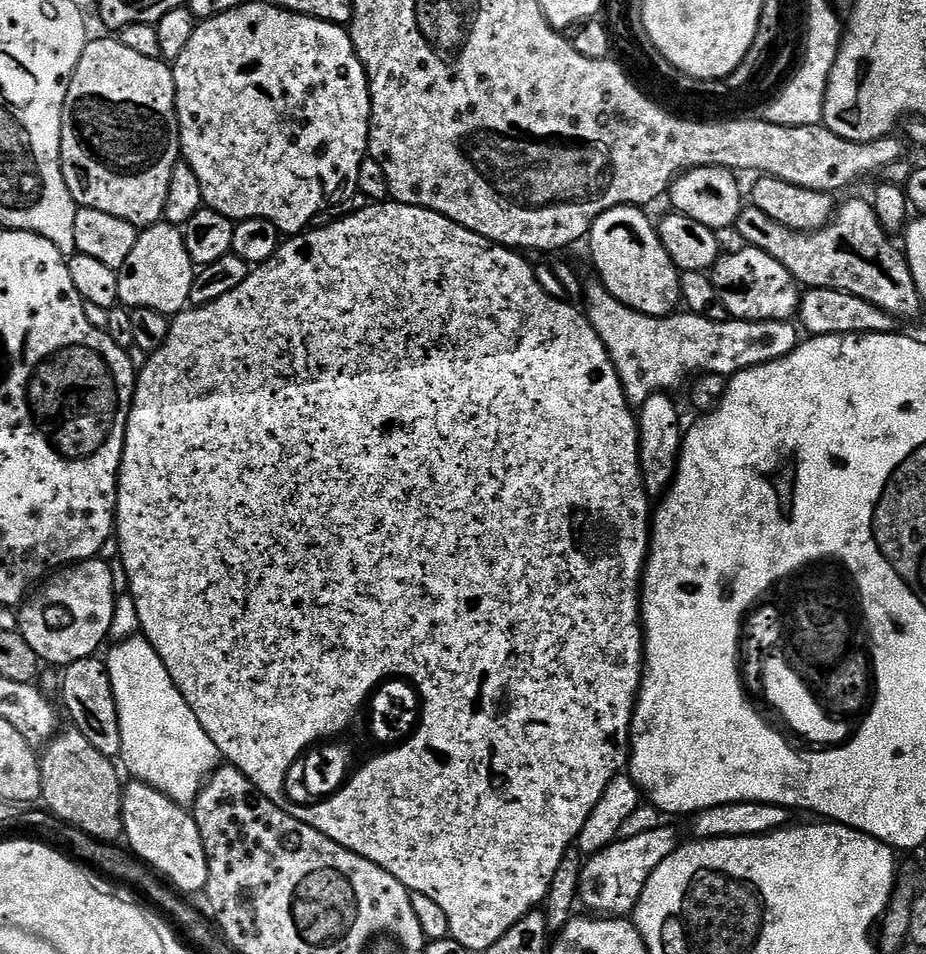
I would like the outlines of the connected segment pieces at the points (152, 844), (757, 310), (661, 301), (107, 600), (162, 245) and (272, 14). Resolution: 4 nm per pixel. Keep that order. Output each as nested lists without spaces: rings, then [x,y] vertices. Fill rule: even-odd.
[[[132,782],[124,789],[122,802],[124,836],[127,847],[149,869],[155,870],[173,889],[181,893],[203,893],[208,886],[208,859],[202,846],[195,815],[185,805],[176,804],[154,786]]]
[[[741,247],[741,252],[721,255],[710,269],[714,290],[722,298],[729,317],[738,320],[787,320],[797,315],[802,295],[801,285],[770,254],[757,248]]]
[[[630,204],[606,210],[592,223],[592,230],[586,237],[586,244],[592,247],[592,264],[600,275],[597,276],[599,283],[604,285],[604,289],[611,296],[647,316],[670,316],[677,311],[681,303],[680,272],[670,258],[670,254],[666,254],[662,246],[657,225],[651,224],[644,212],[647,211],[643,207]]]
[[[104,558],[83,560],[80,564],[57,571],[43,587],[31,598],[25,599],[19,609],[18,631],[26,638],[26,642],[30,642],[34,654],[38,654],[45,665],[59,666],[96,656],[100,643],[109,639],[108,631],[114,619],[118,588],[111,566]]]
[[[167,222],[151,224],[137,235],[130,258],[118,270],[120,304],[129,310],[149,308],[171,318],[189,307],[190,286],[196,273],[190,254],[186,254],[183,231]]]
[[[245,2],[242,6],[226,10],[226,14],[199,21],[194,34],[190,34],[190,43],[187,44],[186,50],[182,50],[182,54],[178,54],[171,70],[176,87],[176,117],[180,127],[182,160],[190,166],[190,170],[194,170],[194,174],[198,174],[202,198],[207,207],[214,209],[218,214],[229,216],[233,222],[266,218],[274,222],[274,226],[279,228],[281,233],[299,234],[329,205],[344,204],[351,196],[357,195],[358,166],[362,166],[362,162],[368,156],[368,124],[372,121],[372,103],[368,93],[368,76],[364,73],[362,62],[354,50],[347,27],[287,12],[275,8],[270,2]]]

